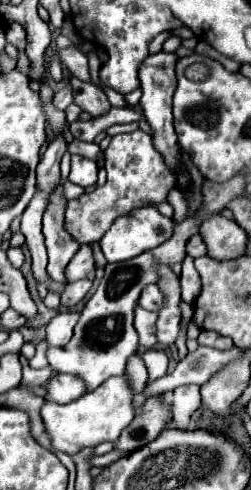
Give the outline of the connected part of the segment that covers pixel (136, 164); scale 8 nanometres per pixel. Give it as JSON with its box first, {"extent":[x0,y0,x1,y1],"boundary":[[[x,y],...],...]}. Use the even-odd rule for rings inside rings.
{"extent":[65,130,177,244],"boundary":[[[141,130],[113,136],[109,148],[105,150],[105,170],[107,182],[101,188],[84,193],[77,200],[69,200],[67,204],[65,226],[79,244],[99,242],[109,226],[115,222],[115,218],[125,216],[135,208],[167,202],[169,190],[177,186],[175,172],[167,168],[163,156],[155,150],[151,136]]]}

